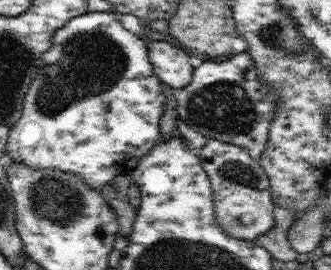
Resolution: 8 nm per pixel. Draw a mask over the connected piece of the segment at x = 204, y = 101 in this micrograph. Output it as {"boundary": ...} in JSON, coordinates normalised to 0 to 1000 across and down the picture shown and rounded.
{"boundary":[[[743,185],[704,200],[704,211],[677,230],[653,230],[647,219],[592,230],[580,300],[562,322],[544,330],[544,344],[529,367],[529,415],[538,441],[568,470],[586,474],[622,515],[653,515],[749,552],[755,581],[767,596],[785,600],[785,574],[792,574],[798,552],[804,552],[804,530],[810,530],[810,493],[816,493],[822,441],[834,433],[834,411],[840,411],[846,356],[834,356],[840,341],[828,326],[816,326],[776,278],[767,222],[761,222],[755,193]]]}

